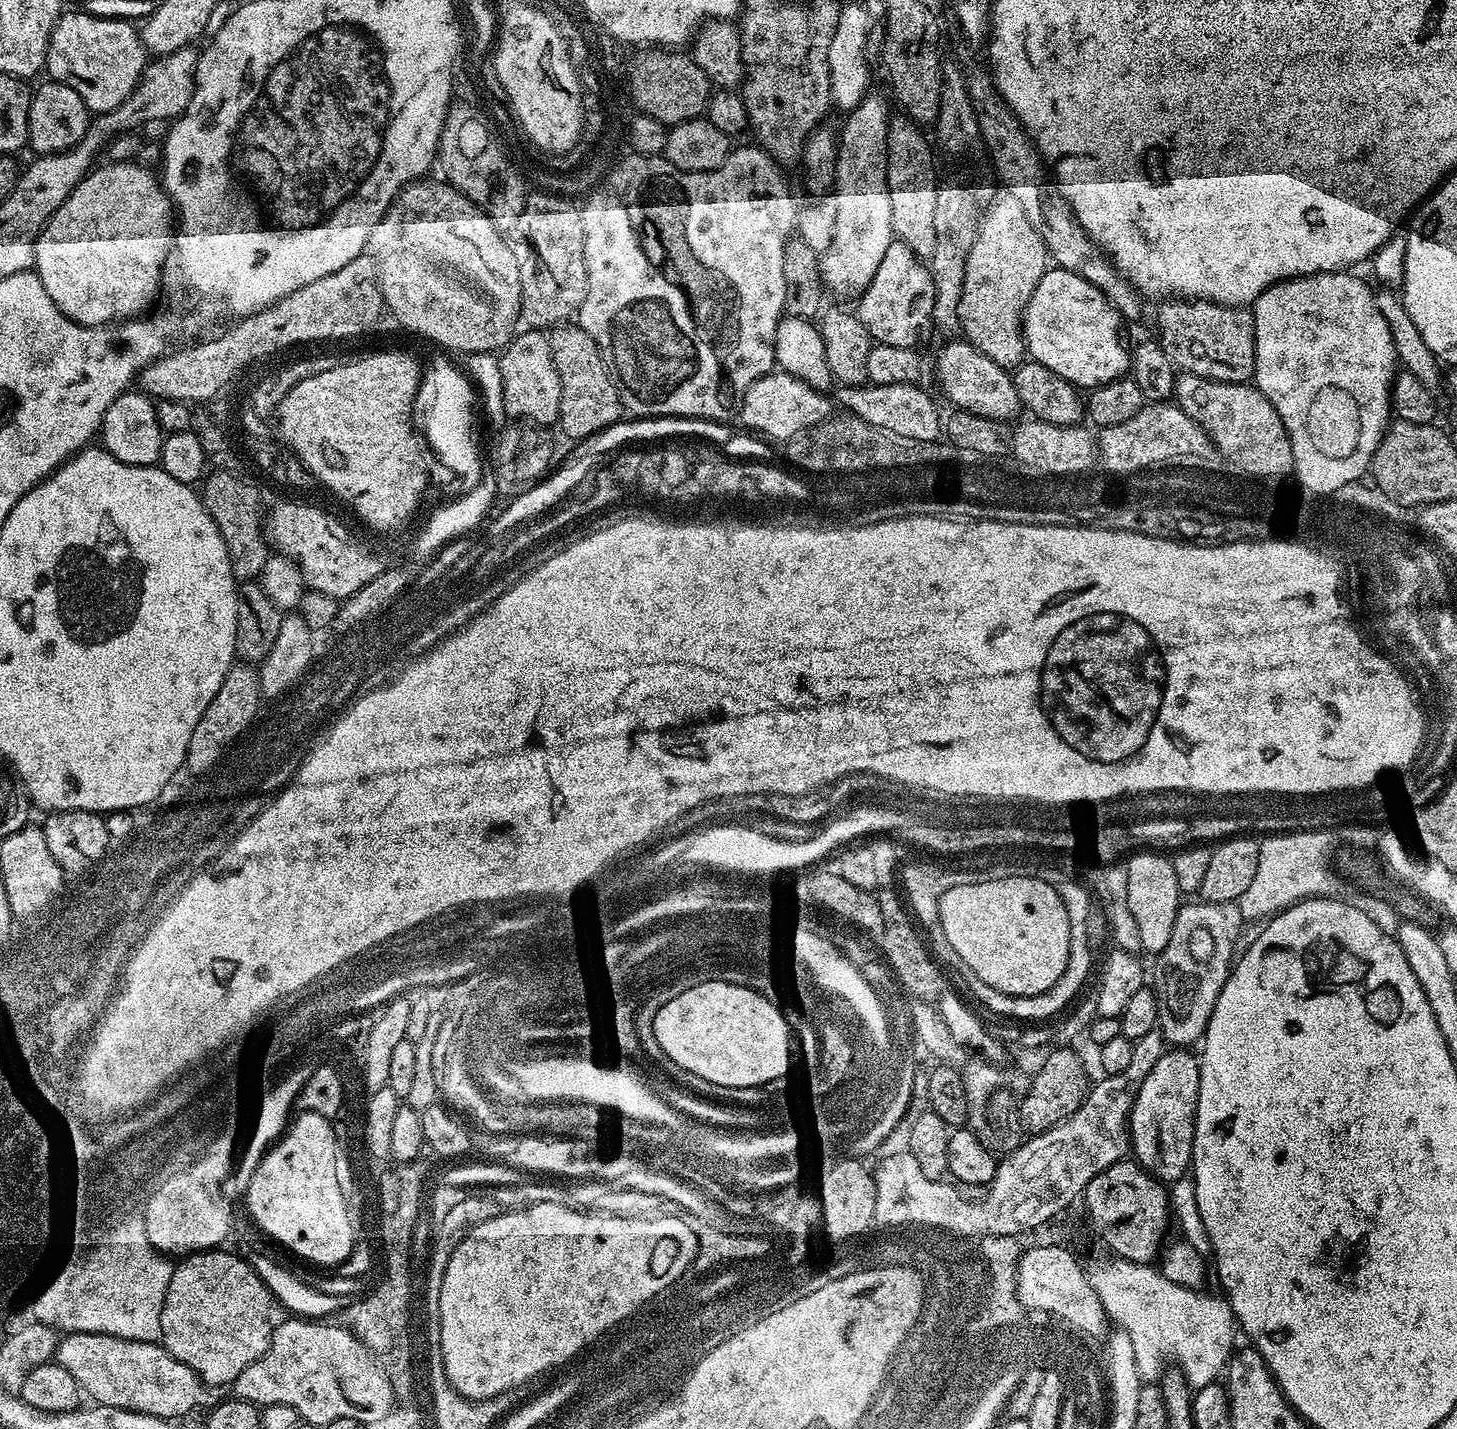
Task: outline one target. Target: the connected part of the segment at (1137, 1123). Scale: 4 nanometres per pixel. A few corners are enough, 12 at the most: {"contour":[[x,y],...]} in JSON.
{"contour":[[1166,1050],[1128,1115],[1130,1152],[1165,1186],[1189,1173],[1200,1089]]}

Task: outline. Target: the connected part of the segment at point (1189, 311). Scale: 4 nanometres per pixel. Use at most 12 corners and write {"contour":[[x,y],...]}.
{"contour":[[1164,302],[1158,342],[1180,372],[1256,375],[1248,308]]}

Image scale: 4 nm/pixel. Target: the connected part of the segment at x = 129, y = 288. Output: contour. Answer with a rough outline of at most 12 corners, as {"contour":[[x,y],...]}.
{"contour":[[93,167],[36,243],[56,309],[99,328],[162,288],[174,201]]}

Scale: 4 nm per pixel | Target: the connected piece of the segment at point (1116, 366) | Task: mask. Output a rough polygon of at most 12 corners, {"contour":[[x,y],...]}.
{"contour":[[1052,266],[1024,311],[1027,355],[1077,389],[1125,379],[1120,312]]}

